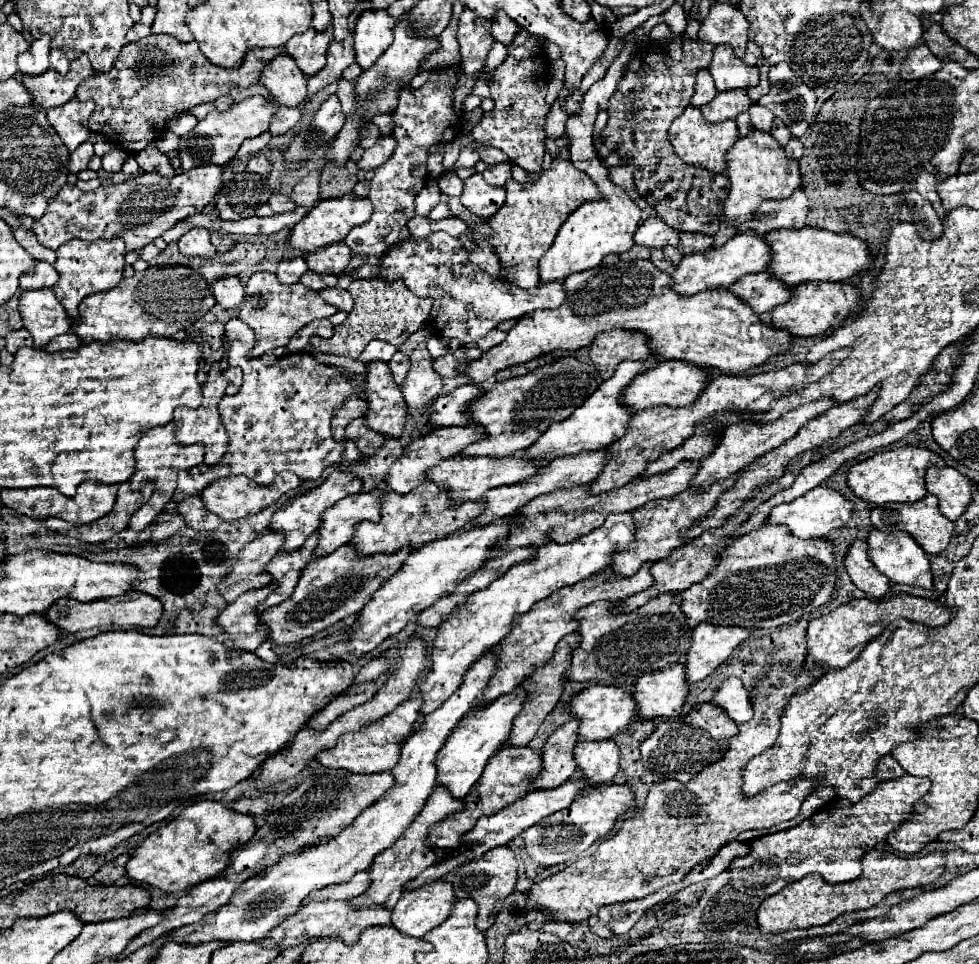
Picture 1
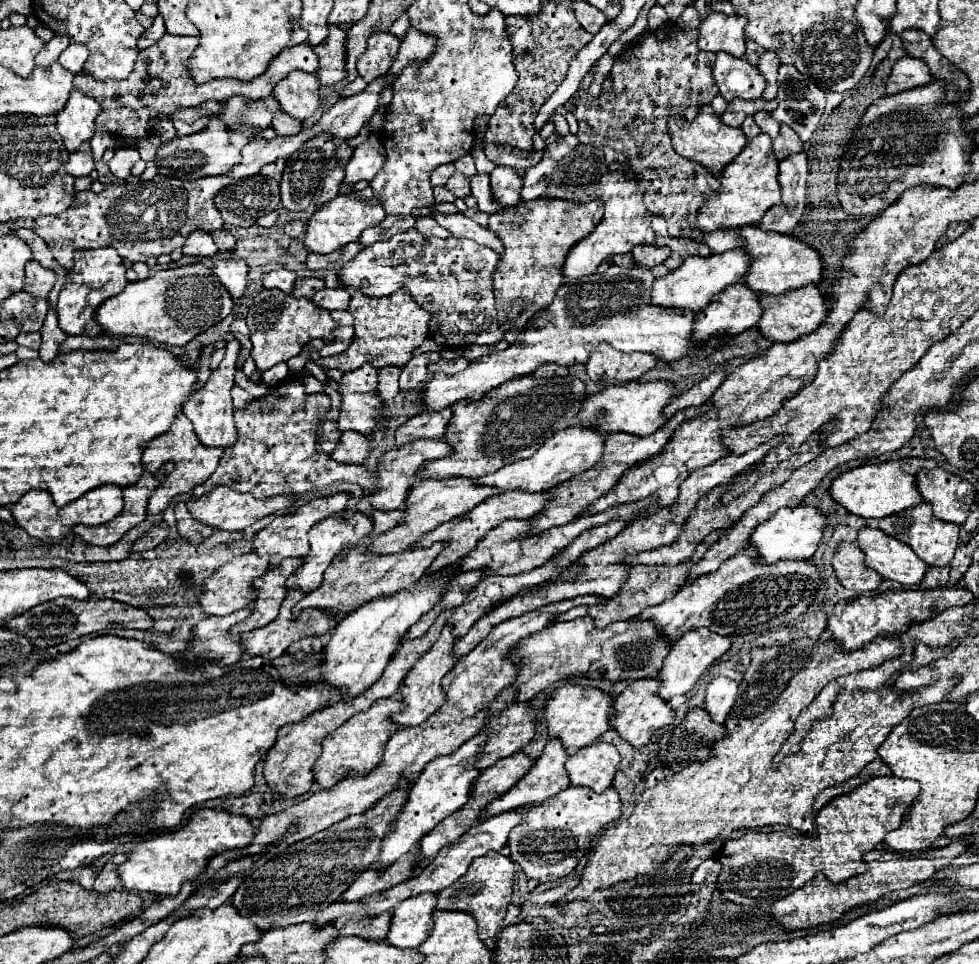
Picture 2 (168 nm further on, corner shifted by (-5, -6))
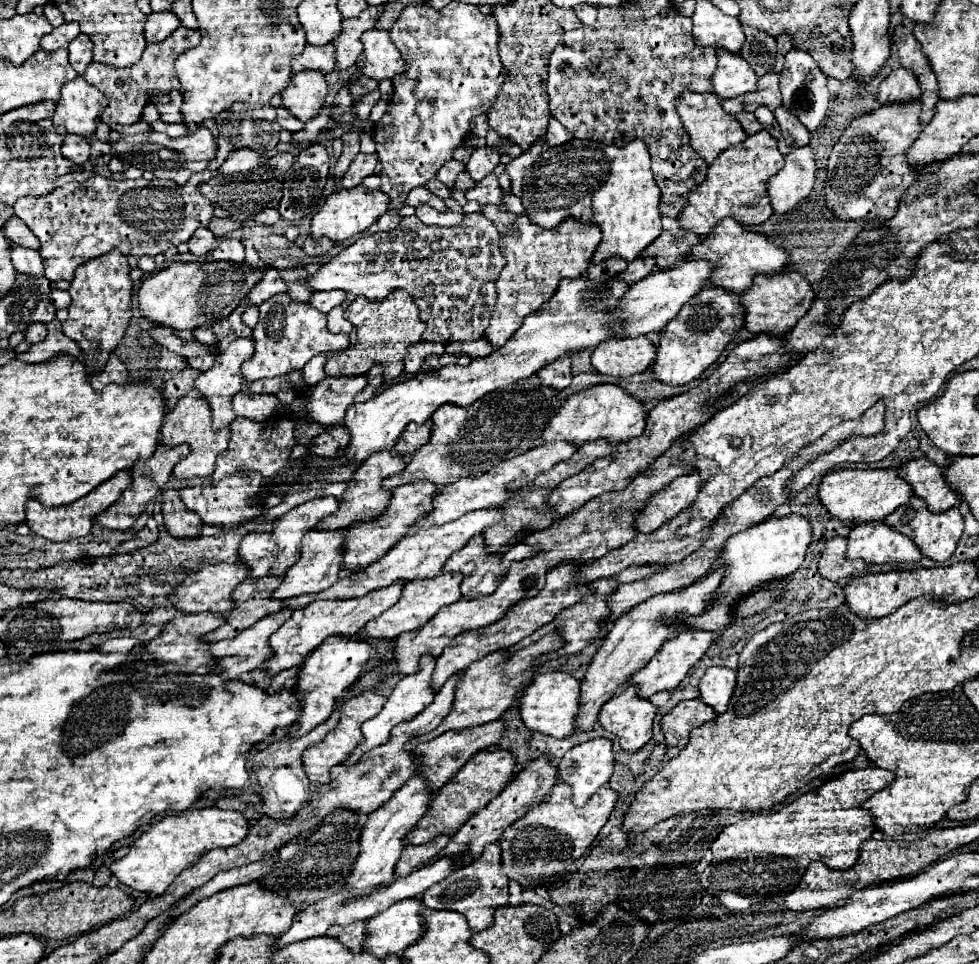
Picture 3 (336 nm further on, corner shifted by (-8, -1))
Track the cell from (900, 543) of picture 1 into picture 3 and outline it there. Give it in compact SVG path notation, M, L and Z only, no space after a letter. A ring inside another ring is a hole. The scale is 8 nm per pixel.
M882 521L856 525L848 535L848 559L862 559L866 563L900 565L918 563L922 553L902 533L890 529Z

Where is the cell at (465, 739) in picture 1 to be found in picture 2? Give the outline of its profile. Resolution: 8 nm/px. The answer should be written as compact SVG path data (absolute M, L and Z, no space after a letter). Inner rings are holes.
M479 732L465 744L461 744L457 752L445 758L437 758L423 768L419 782L415 782L409 792L409 808L405 808L405 816L401 816L401 822L397 822L397 832L393 832L393 836L389 836L389 840L385 840L385 844L381 846L381 860L379 860L381 866L389 866L403 854L411 852L413 846L419 842L419 838L423 838L441 820L445 820L447 816L451 816L453 812L457 812L467 804L473 782L481 774L477 762L487 740L489 732Z

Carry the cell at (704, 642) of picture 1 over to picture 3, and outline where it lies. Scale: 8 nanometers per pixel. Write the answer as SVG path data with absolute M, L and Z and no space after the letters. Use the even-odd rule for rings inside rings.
M692 629L690 631L680 631L676 637L666 639L662 643L662 647L656 651L656 655L640 671L636 671L628 679L628 683L638 687L638 697L642 697L642 699L650 699L658 691L676 689L678 683L690 673L694 663L708 651L712 641L714 641L714 635L708 633L708 631L692 631Z

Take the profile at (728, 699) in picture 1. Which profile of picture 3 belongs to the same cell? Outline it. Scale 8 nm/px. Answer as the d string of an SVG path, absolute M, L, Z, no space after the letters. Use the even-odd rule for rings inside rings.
M710 667L700 679L700 699L708 703L716 713L724 713L734 693L736 671L726 667Z

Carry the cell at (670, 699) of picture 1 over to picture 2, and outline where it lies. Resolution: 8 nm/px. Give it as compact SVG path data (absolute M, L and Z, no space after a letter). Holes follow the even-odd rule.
M657 678L635 680L615 700L615 706L613 706L615 708L613 728L621 734L621 738L625 738L635 748L643 748L649 742L649 738L653 736L655 730L675 722L675 710L667 704L667 700L663 700L657 694L659 686L661 686L661 680L657 680Z

